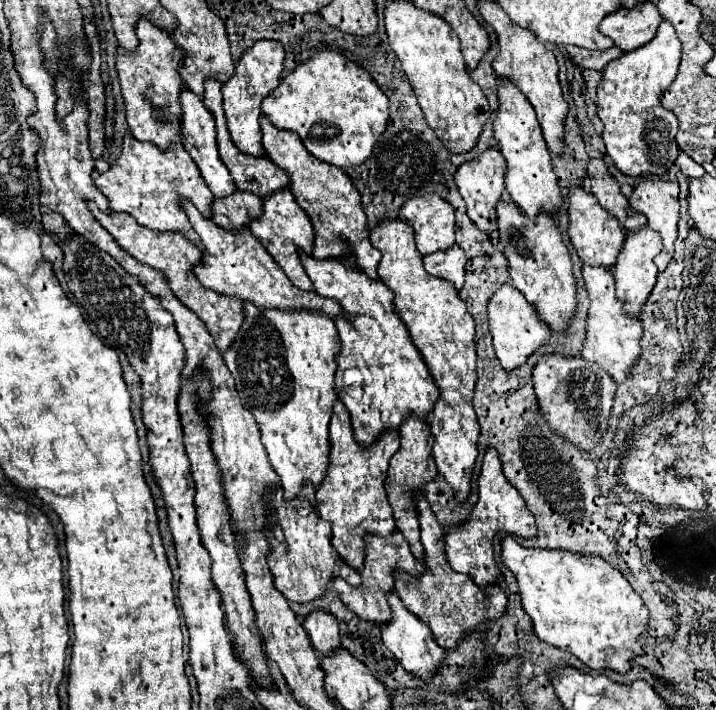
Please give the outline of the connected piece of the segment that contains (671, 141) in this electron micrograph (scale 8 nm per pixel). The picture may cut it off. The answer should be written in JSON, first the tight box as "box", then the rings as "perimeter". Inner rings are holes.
{"box":[597,20,681,176],"perimeter":[[[663,20],[661,28],[657,30],[657,36],[649,44],[637,50],[625,52],[619,60],[609,62],[603,70],[601,84],[597,86],[597,116],[603,122],[601,136],[603,136],[607,154],[613,158],[613,164],[627,176],[663,176],[679,156],[679,148],[675,142],[677,118],[671,116],[671,112],[659,104],[659,94],[677,76],[679,60],[681,60],[681,42],[677,40],[673,26],[667,20]]]}

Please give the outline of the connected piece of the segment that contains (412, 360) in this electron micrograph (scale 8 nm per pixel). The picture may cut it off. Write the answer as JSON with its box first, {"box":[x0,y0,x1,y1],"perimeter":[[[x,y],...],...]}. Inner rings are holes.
{"box":[301,254,441,446],"perimeter":[[[349,254],[339,260],[301,256],[301,262],[315,292],[337,300],[345,312],[349,312],[349,320],[353,320],[353,324],[349,324],[349,320],[337,320],[341,356],[337,356],[339,368],[335,382],[339,398],[351,414],[355,440],[361,446],[371,446],[383,432],[399,430],[403,420],[411,414],[425,420],[433,412],[441,392],[417,346],[411,344],[405,322],[395,314],[393,292],[381,280],[369,280],[359,268],[355,268],[353,256]]]}

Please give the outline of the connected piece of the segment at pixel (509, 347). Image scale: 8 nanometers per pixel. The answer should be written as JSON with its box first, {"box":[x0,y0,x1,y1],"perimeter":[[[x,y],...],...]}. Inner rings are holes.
{"box":[487,284,551,372],"perimeter":[[[505,284],[495,292],[495,296],[489,302],[487,312],[489,312],[489,328],[493,334],[495,354],[507,372],[513,372],[519,366],[523,366],[527,362],[527,358],[539,346],[547,344],[551,338],[551,330],[545,328],[545,324],[541,324],[541,320],[537,320],[537,314],[533,312],[533,304],[529,304],[521,296],[521,292],[517,292],[517,288],[513,288],[511,284]]]}

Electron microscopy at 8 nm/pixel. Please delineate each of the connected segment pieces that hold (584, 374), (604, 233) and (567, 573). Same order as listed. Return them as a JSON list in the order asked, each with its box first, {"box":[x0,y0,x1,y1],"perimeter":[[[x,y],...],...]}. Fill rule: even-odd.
[{"box":[533,354,617,452],"perimeter":[[[547,354],[547,356],[541,356],[541,360],[533,368],[533,388],[535,388],[535,396],[539,404],[539,414],[549,424],[551,432],[555,432],[557,436],[571,442],[575,448],[585,450],[585,452],[601,444],[601,436],[609,430],[607,420],[611,416],[613,396],[617,390],[617,384],[609,380],[609,374],[605,370],[597,368],[597,364],[589,364],[583,358],[565,358],[557,354]]]},{"box":[569,188,625,270],"perimeter":[[[571,188],[569,236],[571,236],[571,242],[573,242],[579,258],[583,260],[583,264],[601,266],[605,270],[611,270],[617,264],[617,256],[625,244],[625,234],[623,234],[623,228],[617,224],[617,220],[613,220],[607,212],[603,212],[603,208],[595,200],[597,198],[591,192],[587,192],[585,188]]]},{"box":[501,536,649,674],"perimeter":[[[511,536],[503,538],[501,548],[503,548],[501,552],[503,564],[517,578],[523,610],[531,616],[535,634],[539,636],[541,642],[577,656],[591,670],[609,668],[619,674],[627,674],[631,670],[633,660],[639,654],[643,654],[641,638],[647,634],[649,610],[619,570],[609,566],[599,556],[577,556],[573,552],[523,548]]]}]

